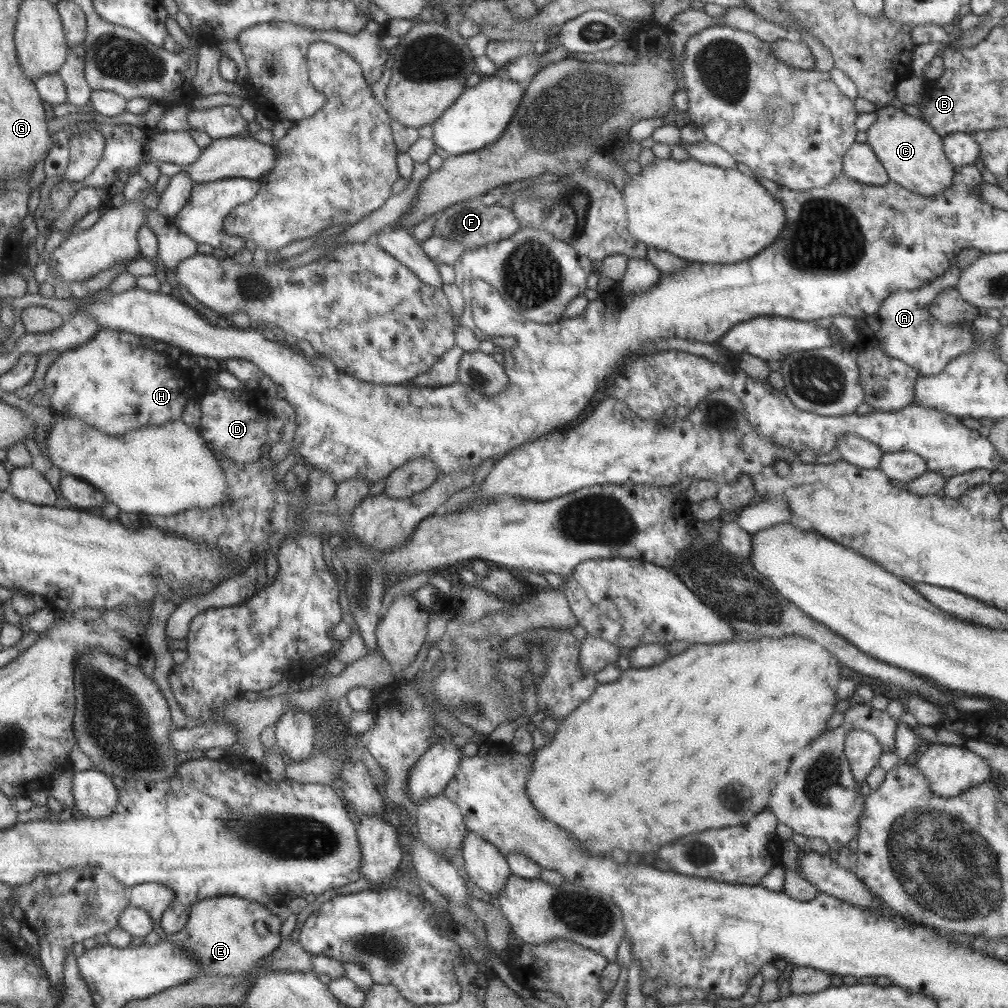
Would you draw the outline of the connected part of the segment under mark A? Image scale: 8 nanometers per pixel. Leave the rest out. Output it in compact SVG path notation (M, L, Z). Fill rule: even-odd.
M956 259L942 277L931 280L926 286L912 291L898 290L886 298L878 313L862 317L855 322L858 338L855 348L864 350L876 348L883 350L888 356L902 360L907 366L918 371L918 375L934 377L958 358L962 353L974 350L977 346L977 330L972 323L946 324L930 313L930 305L936 297L946 289L955 288L960 280L960 268Z

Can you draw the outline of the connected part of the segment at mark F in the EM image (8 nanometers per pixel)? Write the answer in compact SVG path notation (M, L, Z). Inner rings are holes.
M470 199L453 204L439 213L439 217L432 229L432 236L442 236L450 240L458 240L466 247L466 251L478 250L482 246L488 246L490 242L498 242L504 238L510 238L521 229L520 221L510 208L504 208L498 204L484 205L481 199Z

